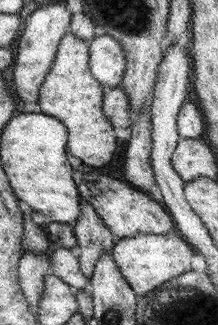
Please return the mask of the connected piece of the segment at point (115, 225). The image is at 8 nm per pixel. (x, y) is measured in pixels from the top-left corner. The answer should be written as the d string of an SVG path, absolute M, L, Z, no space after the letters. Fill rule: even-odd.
M82 173L78 183L80 199L88 201L104 225L115 235L116 239L129 238L140 234L164 235L176 230L172 215L160 203L157 203L144 190L140 190L126 180L114 179L98 173Z

